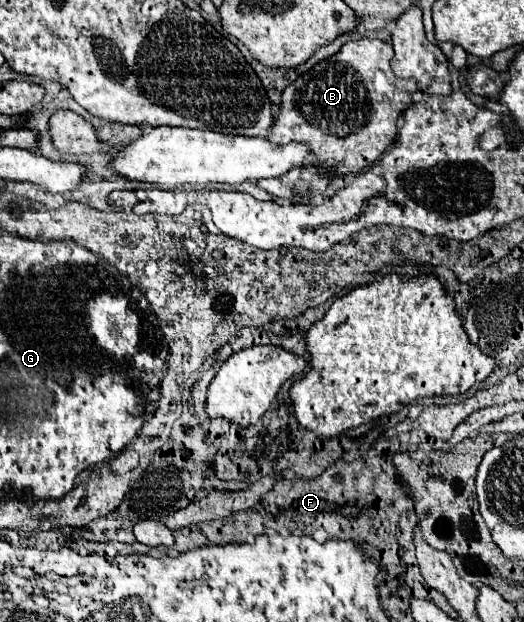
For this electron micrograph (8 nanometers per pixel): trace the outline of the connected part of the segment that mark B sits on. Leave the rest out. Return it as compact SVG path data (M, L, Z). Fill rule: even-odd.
M350 40L346 42L338 54L332 58L318 62L316 68L304 72L296 82L292 82L282 92L280 112L276 114L274 126L270 128L268 140L274 144L288 144L288 142L306 142L310 144L310 152L314 152L316 166L326 166L328 160L334 160L334 172L344 176L348 172L360 172L374 160L382 156L382 152L392 146L398 136L398 118L400 114L412 106L412 94L416 92L414 80L396 78L390 70L390 60L394 52L392 46L382 40Z

